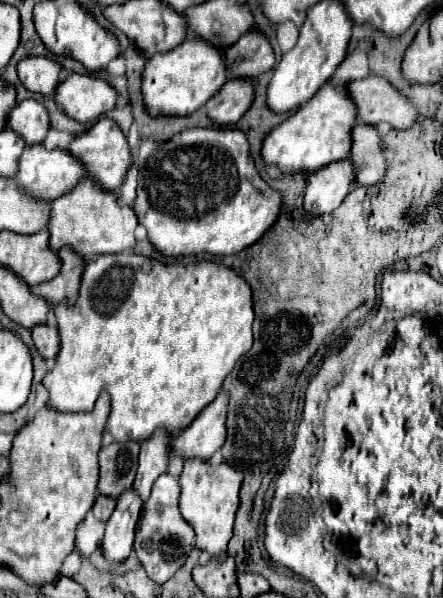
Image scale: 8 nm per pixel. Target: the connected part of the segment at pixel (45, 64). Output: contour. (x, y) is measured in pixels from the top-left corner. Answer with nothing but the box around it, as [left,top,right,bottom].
[17,58,61,96]

